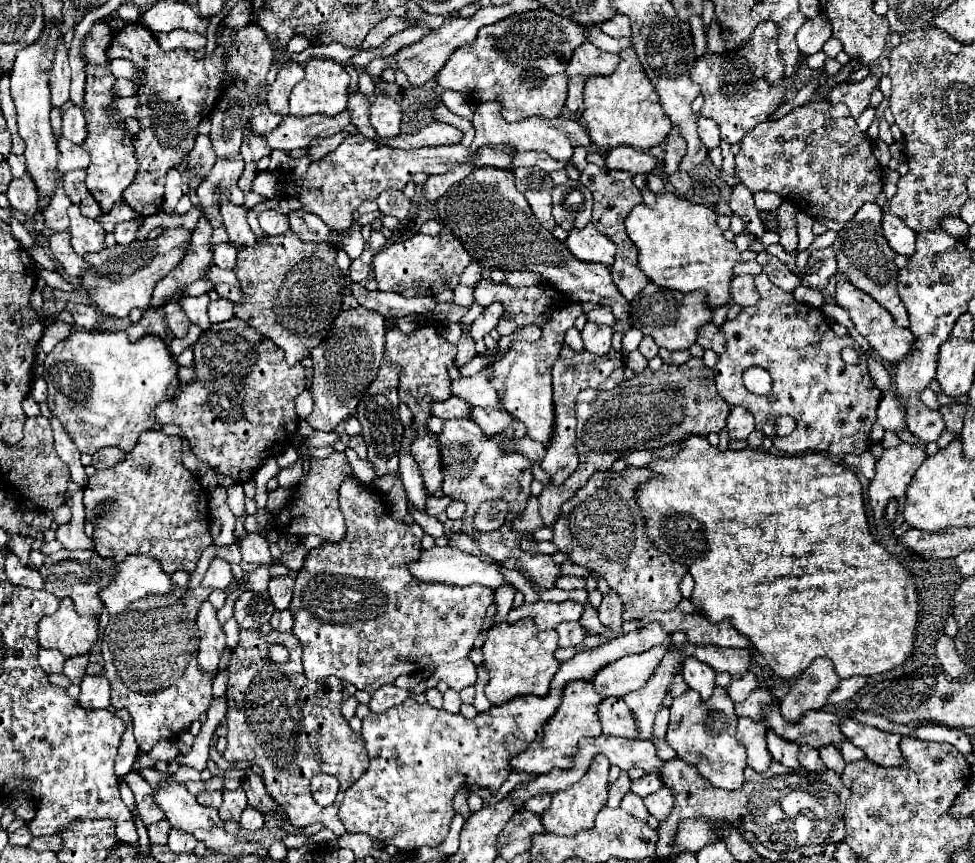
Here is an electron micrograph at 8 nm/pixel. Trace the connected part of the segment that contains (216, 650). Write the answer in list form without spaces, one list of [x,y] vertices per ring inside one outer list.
[[[203,602],[203,606],[199,608],[199,614],[197,614],[197,626],[199,626],[199,638],[201,638],[197,664],[199,664],[201,672],[209,674],[211,678],[215,678],[215,674],[217,674],[219,658],[225,648],[225,632],[221,628],[221,624],[217,622],[215,612],[217,610],[209,602]]]

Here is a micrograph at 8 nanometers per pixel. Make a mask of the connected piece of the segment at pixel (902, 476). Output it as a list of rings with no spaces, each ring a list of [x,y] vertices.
[[[899,442],[895,448],[887,448],[883,456],[877,460],[877,474],[869,484],[869,504],[873,510],[875,528],[879,534],[893,534],[897,526],[903,524],[903,510],[905,510],[905,488],[911,482],[911,476],[925,460],[925,450],[921,444]]]

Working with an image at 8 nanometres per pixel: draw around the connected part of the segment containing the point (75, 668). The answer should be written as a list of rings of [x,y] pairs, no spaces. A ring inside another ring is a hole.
[[[87,654],[87,656],[77,656],[77,658],[67,658],[63,674],[65,674],[73,684],[81,684],[81,678],[83,678],[83,674],[85,674],[85,666],[87,666],[89,662],[91,662],[91,654]]]

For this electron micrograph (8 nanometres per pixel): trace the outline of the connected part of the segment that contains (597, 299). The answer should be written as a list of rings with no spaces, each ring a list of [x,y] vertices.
[[[475,168],[465,180],[453,184],[447,196],[429,202],[423,200],[421,188],[411,200],[409,216],[399,222],[391,236],[391,244],[407,240],[419,232],[419,226],[427,220],[437,220],[443,228],[449,228],[469,252],[473,260],[487,260],[487,268],[499,270],[533,270],[539,272],[549,284],[569,294],[575,302],[593,302],[611,306],[617,322],[629,318],[629,302],[617,292],[611,272],[603,264],[587,264],[571,256],[563,242],[559,242],[551,232],[547,232],[535,214],[531,212],[523,194],[515,188],[513,172],[499,168]]]

